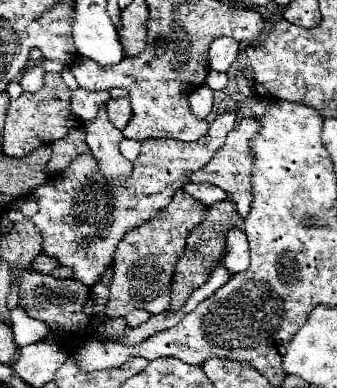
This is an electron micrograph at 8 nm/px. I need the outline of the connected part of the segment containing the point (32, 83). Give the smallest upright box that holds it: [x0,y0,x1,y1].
[20,60,66,92]

